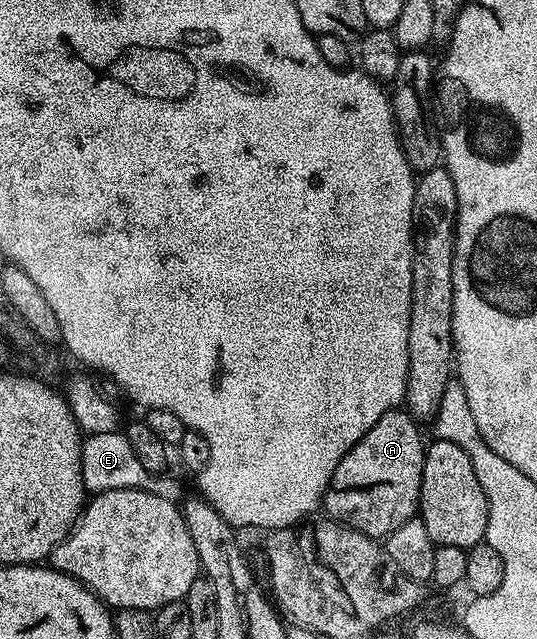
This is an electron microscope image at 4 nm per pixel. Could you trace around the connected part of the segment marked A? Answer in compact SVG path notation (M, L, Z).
M396 408L385 412L385 416L349 448L327 484L326 517L376 540L386 539L393 528L401 528L405 520L416 517L425 441L415 426L418 426L416 419L406 409Z

